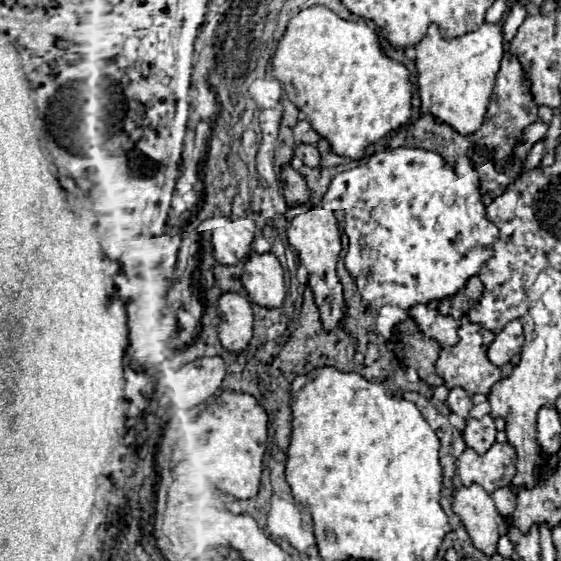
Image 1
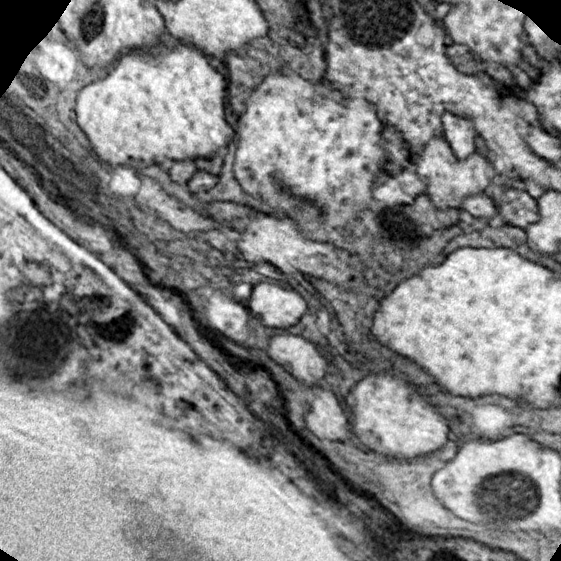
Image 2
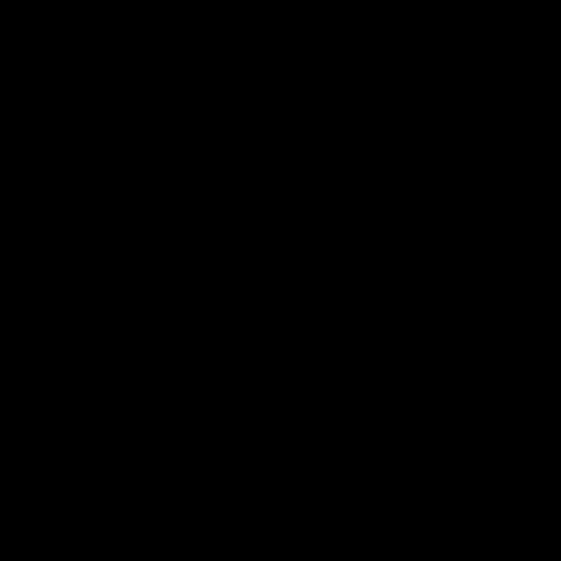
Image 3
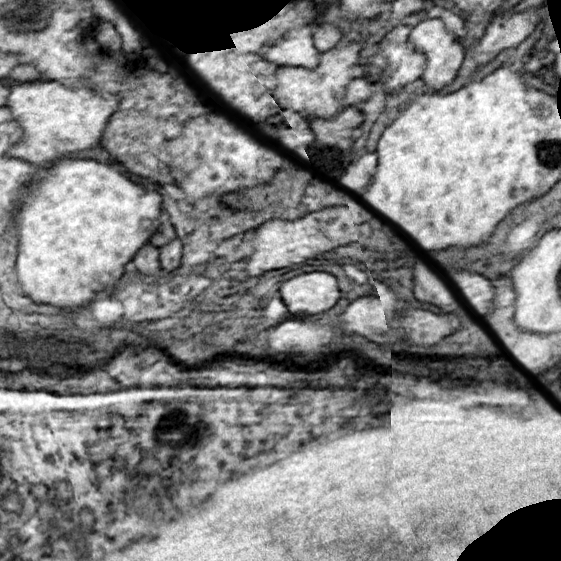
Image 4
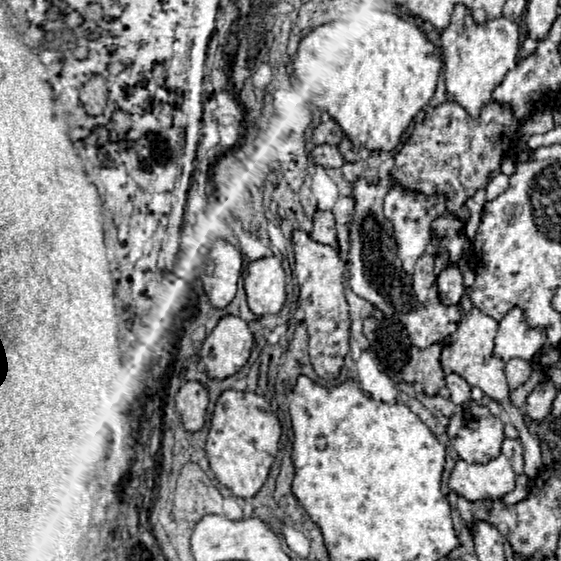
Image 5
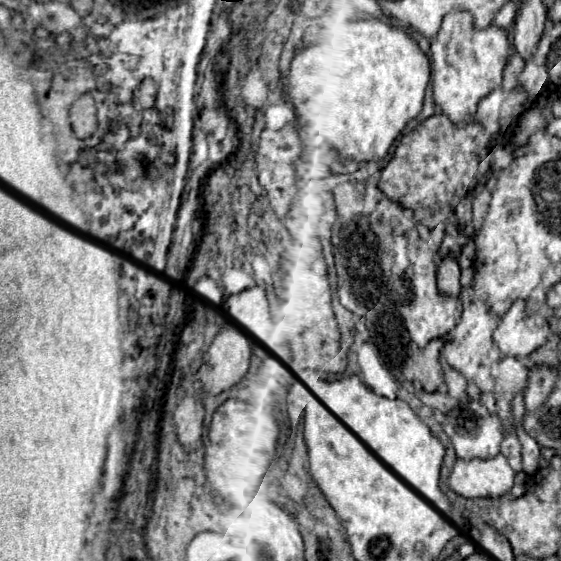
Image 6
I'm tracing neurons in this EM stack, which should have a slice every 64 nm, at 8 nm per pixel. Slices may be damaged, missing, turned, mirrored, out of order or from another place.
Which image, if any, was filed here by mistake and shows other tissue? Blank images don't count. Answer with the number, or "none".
none

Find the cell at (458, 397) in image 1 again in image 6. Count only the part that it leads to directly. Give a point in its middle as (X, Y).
(457, 383)

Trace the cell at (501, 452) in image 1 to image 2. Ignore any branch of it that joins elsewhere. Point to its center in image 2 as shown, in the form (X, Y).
(547, 234)

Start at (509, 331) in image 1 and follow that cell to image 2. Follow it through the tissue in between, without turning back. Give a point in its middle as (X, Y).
(458, 132)

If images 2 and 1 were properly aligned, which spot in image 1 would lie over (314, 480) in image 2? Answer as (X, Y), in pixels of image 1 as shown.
(142, 421)

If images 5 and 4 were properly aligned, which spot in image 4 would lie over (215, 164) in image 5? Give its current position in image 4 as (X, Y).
(180, 364)

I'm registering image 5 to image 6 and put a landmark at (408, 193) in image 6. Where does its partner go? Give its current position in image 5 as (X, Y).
(421, 179)

